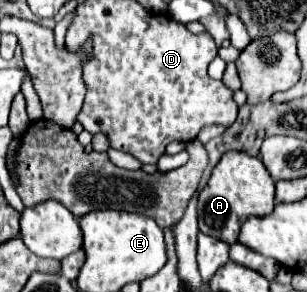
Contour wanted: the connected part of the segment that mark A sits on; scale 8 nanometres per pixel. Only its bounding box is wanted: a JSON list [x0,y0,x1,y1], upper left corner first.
[199,152,275,244]

